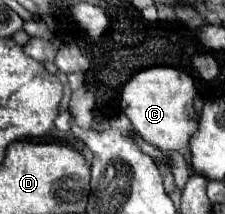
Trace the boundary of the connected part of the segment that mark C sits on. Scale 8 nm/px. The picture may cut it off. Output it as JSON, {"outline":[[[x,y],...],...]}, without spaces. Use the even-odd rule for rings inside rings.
{"outline":[[[150,66],[136,72],[120,92],[120,108],[132,122],[134,130],[148,144],[160,148],[162,152],[178,150],[190,162],[188,140],[198,128],[194,99],[197,96],[195,79],[180,68],[172,66]]]}

